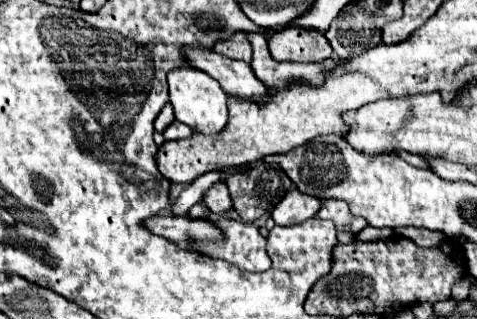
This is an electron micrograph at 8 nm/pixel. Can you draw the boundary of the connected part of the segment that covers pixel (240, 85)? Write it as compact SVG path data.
M184 49L184 55L192 67L214 77L228 95L252 101L260 107L270 101L270 91L256 79L246 61L228 59L214 51L204 53L204 49Z

